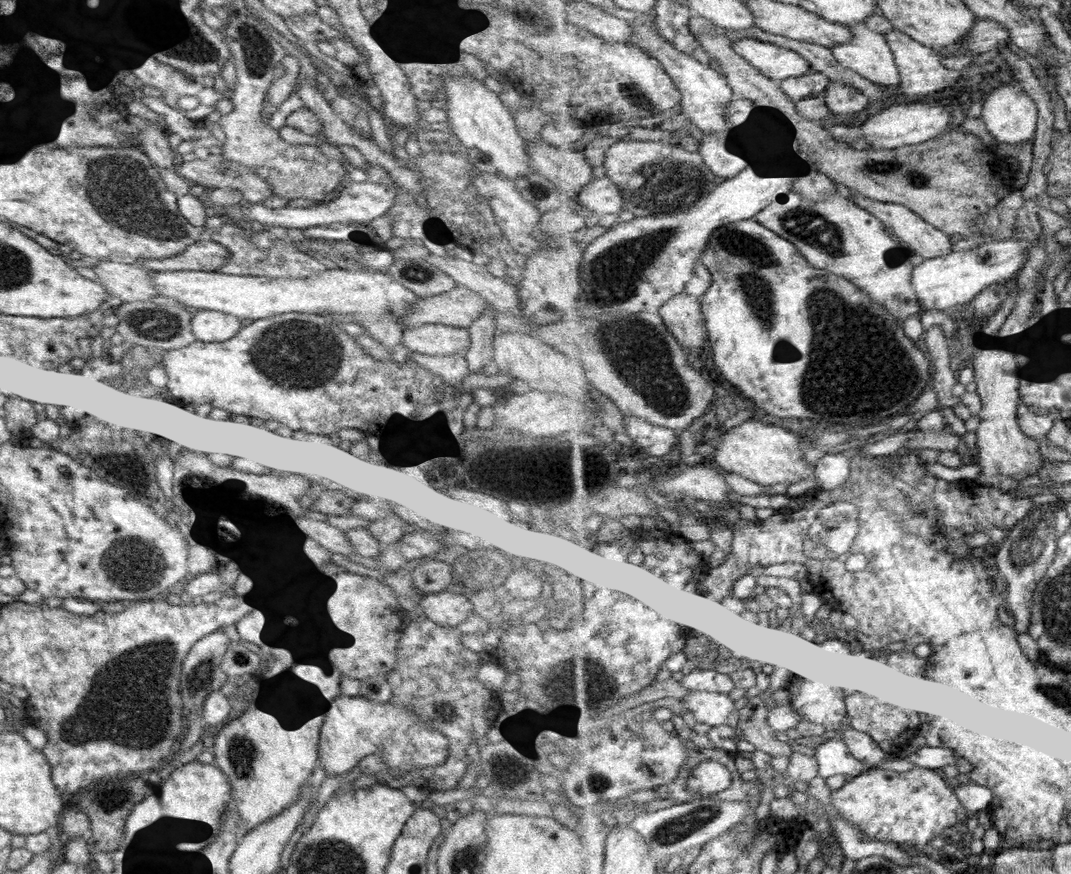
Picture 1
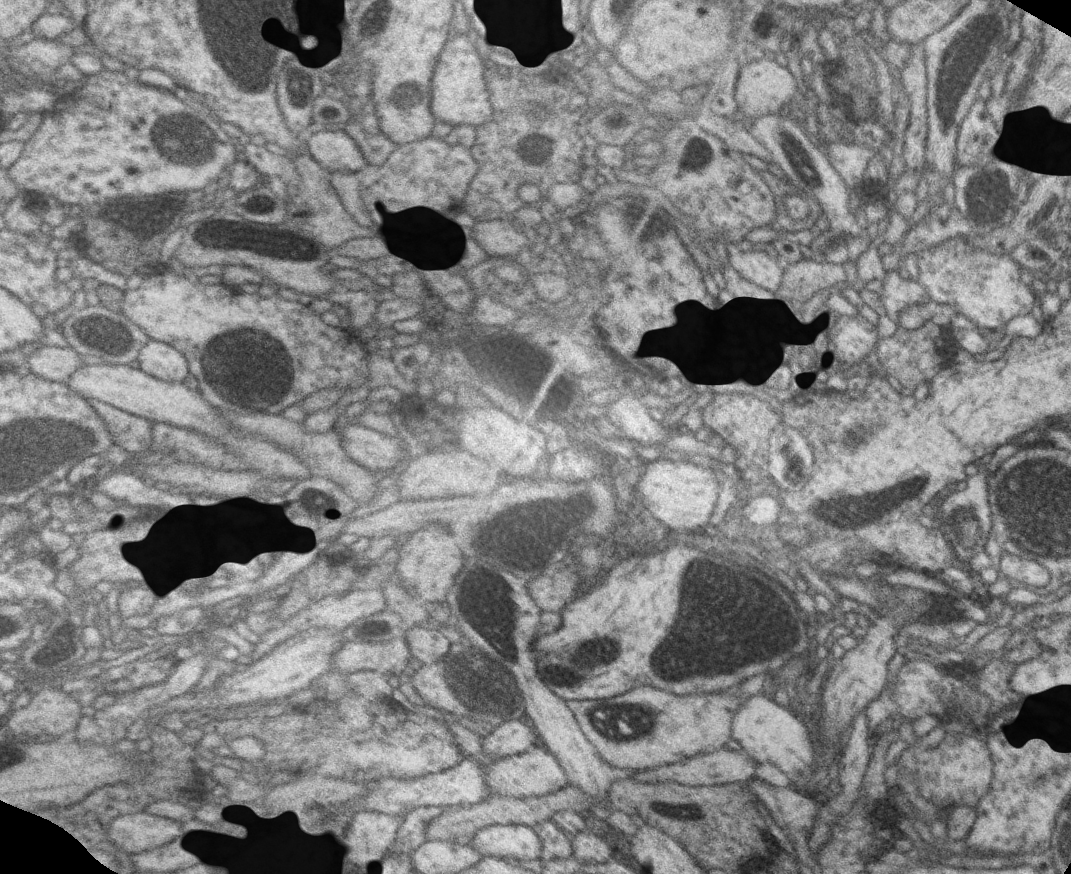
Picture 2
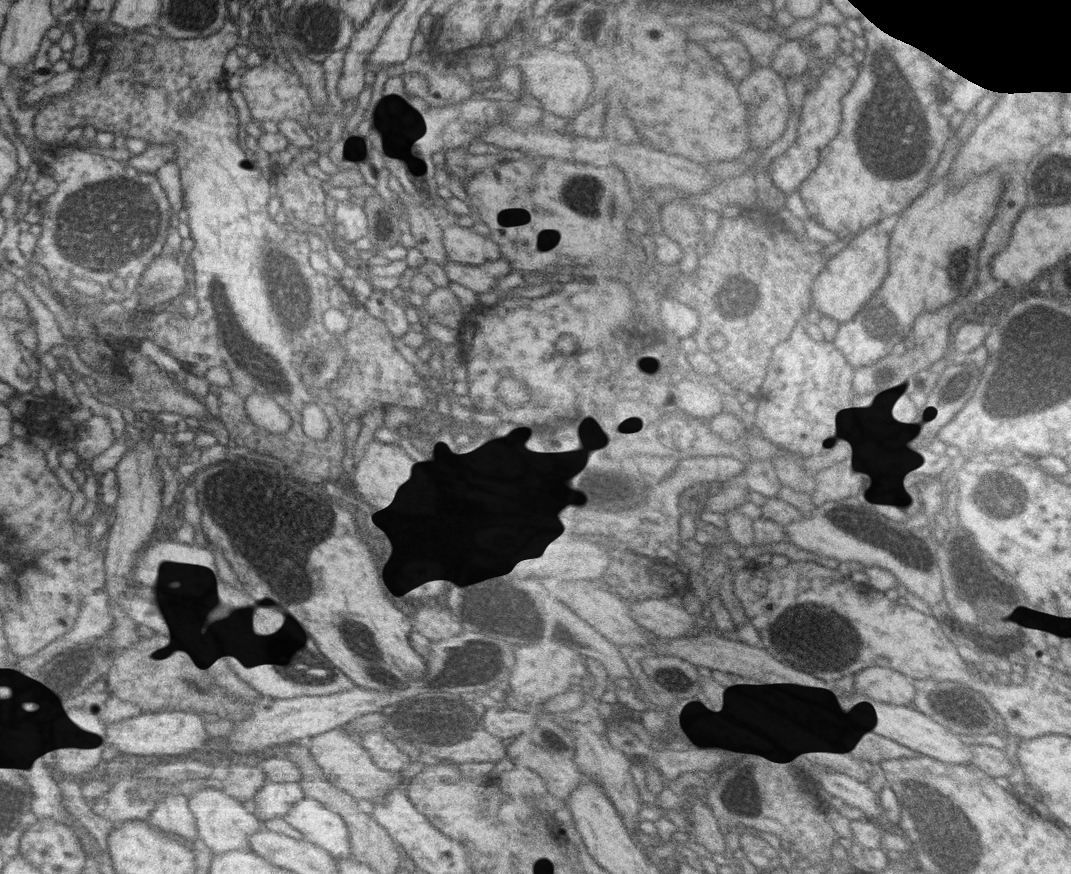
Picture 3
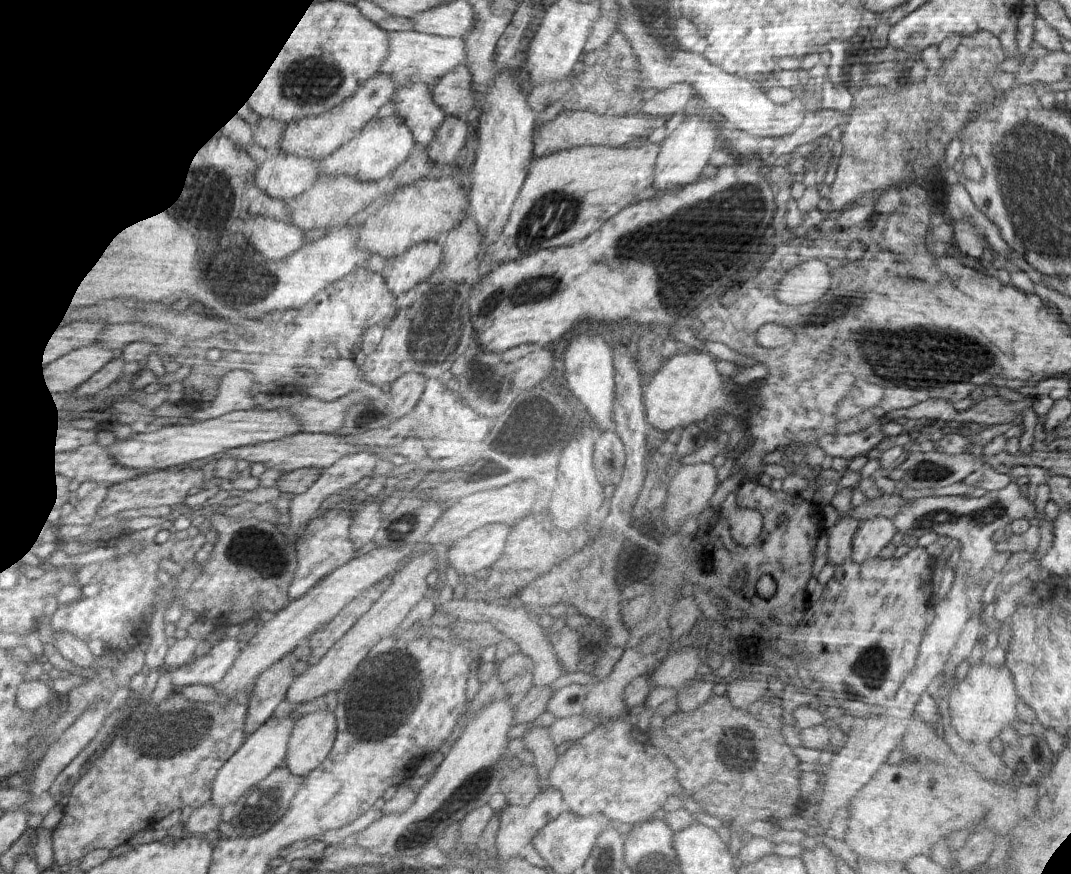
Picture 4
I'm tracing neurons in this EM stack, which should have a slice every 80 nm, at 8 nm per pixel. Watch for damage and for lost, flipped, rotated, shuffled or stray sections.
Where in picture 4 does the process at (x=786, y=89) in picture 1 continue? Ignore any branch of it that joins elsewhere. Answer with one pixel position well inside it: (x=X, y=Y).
(x=415, y=102)

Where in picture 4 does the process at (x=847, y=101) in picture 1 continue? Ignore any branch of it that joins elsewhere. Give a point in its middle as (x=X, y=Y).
(x=455, y=93)

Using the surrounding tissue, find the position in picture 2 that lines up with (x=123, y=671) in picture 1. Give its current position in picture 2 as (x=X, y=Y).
(x=222, y=38)

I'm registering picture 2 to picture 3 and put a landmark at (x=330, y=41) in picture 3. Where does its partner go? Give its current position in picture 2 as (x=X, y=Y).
(x=972, y=204)

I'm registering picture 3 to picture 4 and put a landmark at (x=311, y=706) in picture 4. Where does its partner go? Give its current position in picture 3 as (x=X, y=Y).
(x=852, y=697)

